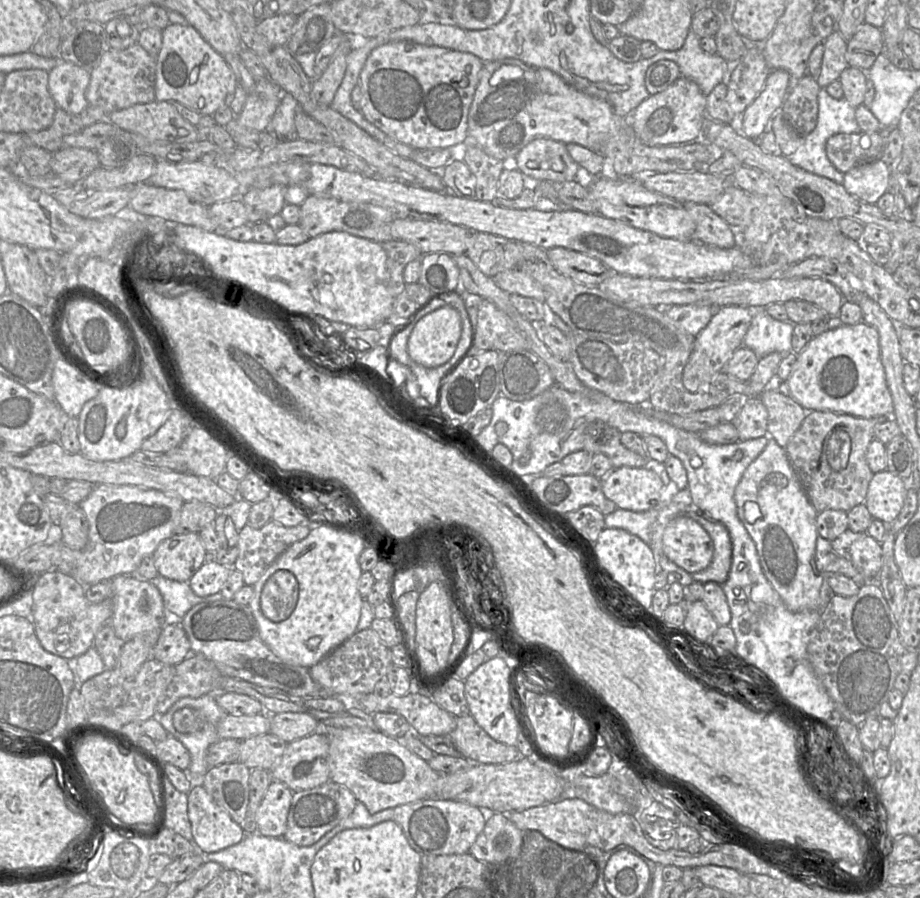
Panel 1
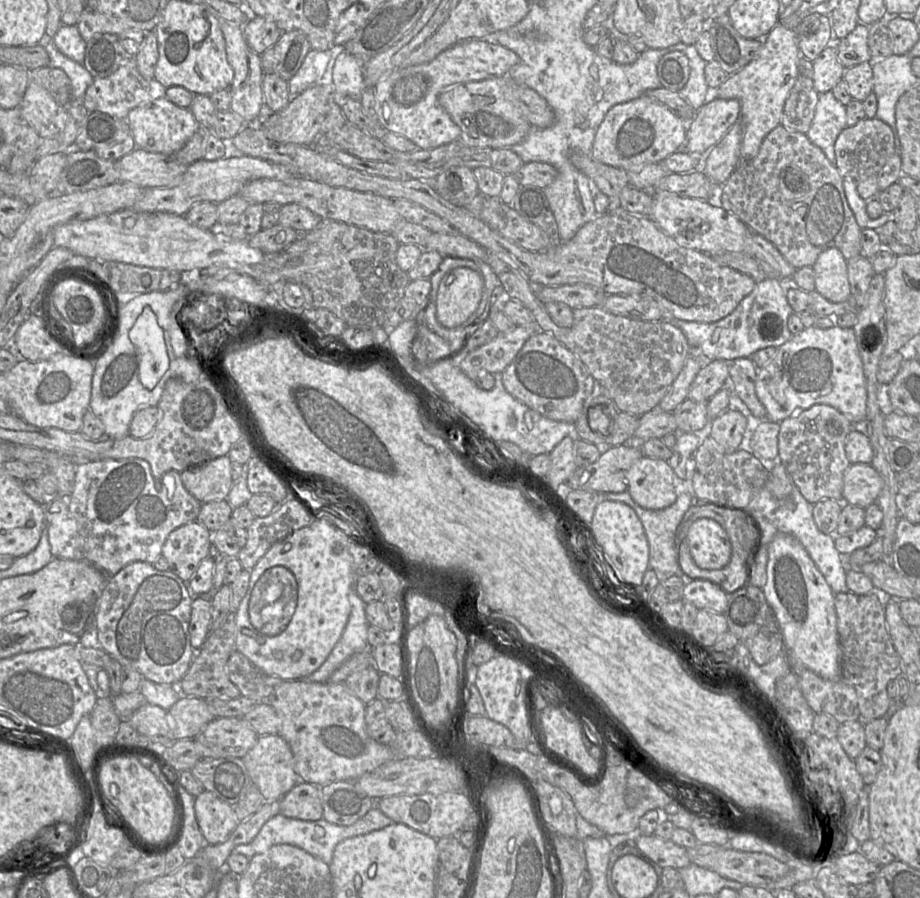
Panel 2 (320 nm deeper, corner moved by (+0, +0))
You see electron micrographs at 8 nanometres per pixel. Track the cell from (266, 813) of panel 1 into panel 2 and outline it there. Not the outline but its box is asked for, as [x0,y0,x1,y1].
[280,781,323,821]

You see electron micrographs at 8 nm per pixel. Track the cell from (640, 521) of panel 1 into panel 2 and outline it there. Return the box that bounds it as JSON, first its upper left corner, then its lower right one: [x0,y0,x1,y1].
[598,491,695,576]

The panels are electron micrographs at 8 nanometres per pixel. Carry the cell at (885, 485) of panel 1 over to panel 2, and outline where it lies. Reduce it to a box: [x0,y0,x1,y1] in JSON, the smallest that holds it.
[842,463,882,508]

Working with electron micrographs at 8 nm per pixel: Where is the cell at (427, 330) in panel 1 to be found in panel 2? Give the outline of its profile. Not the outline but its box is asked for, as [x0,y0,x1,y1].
[436,267,483,328]

